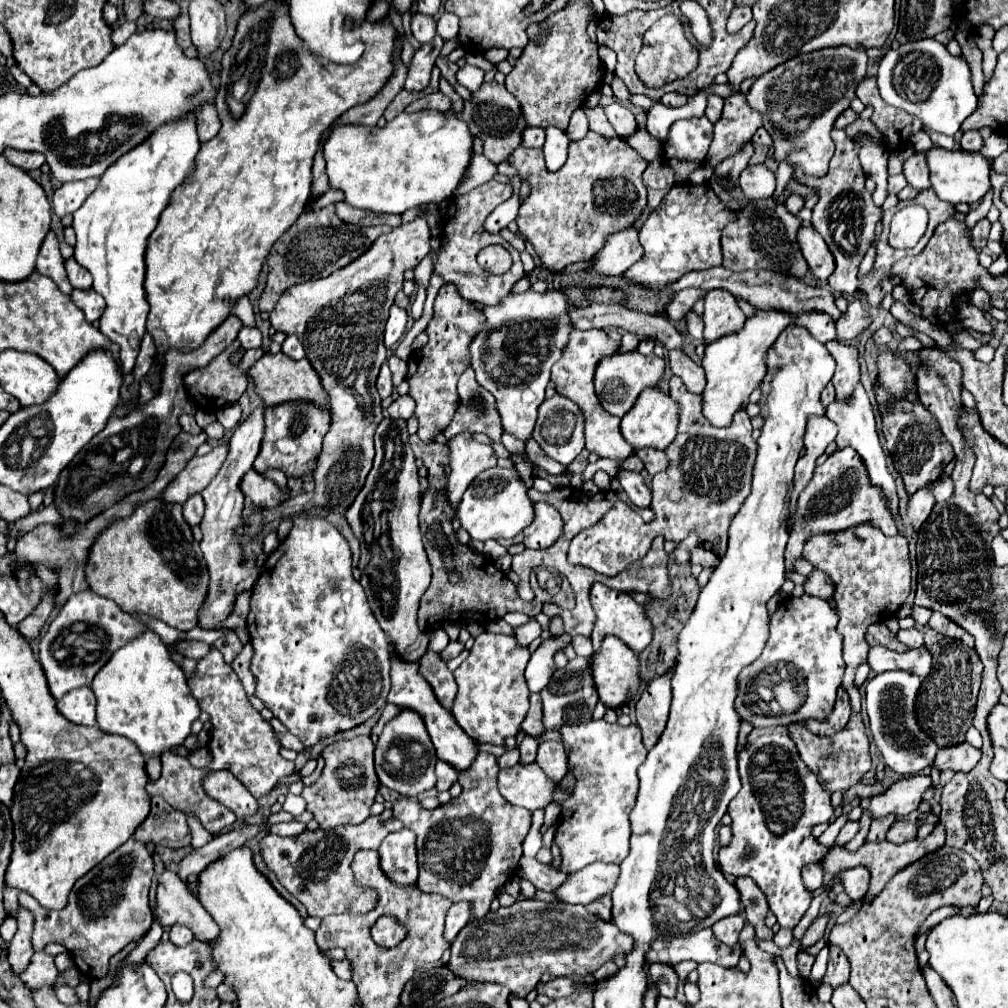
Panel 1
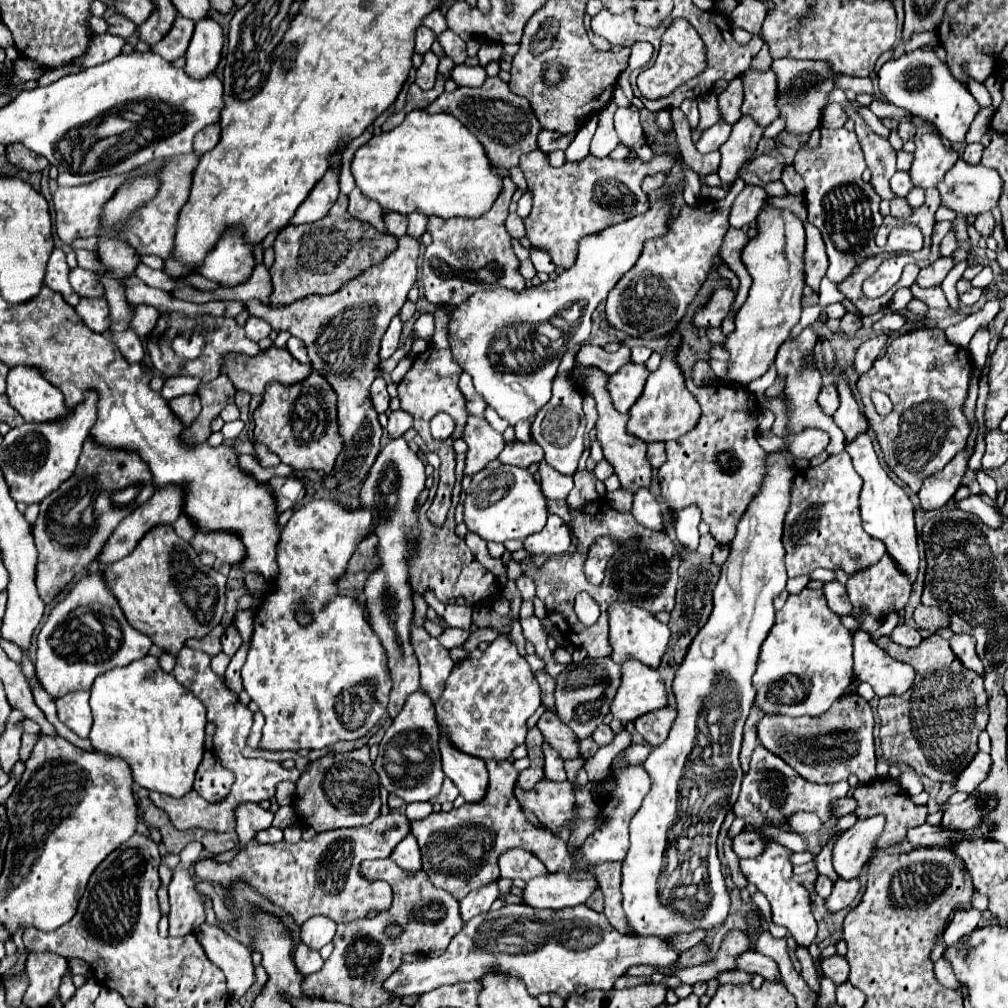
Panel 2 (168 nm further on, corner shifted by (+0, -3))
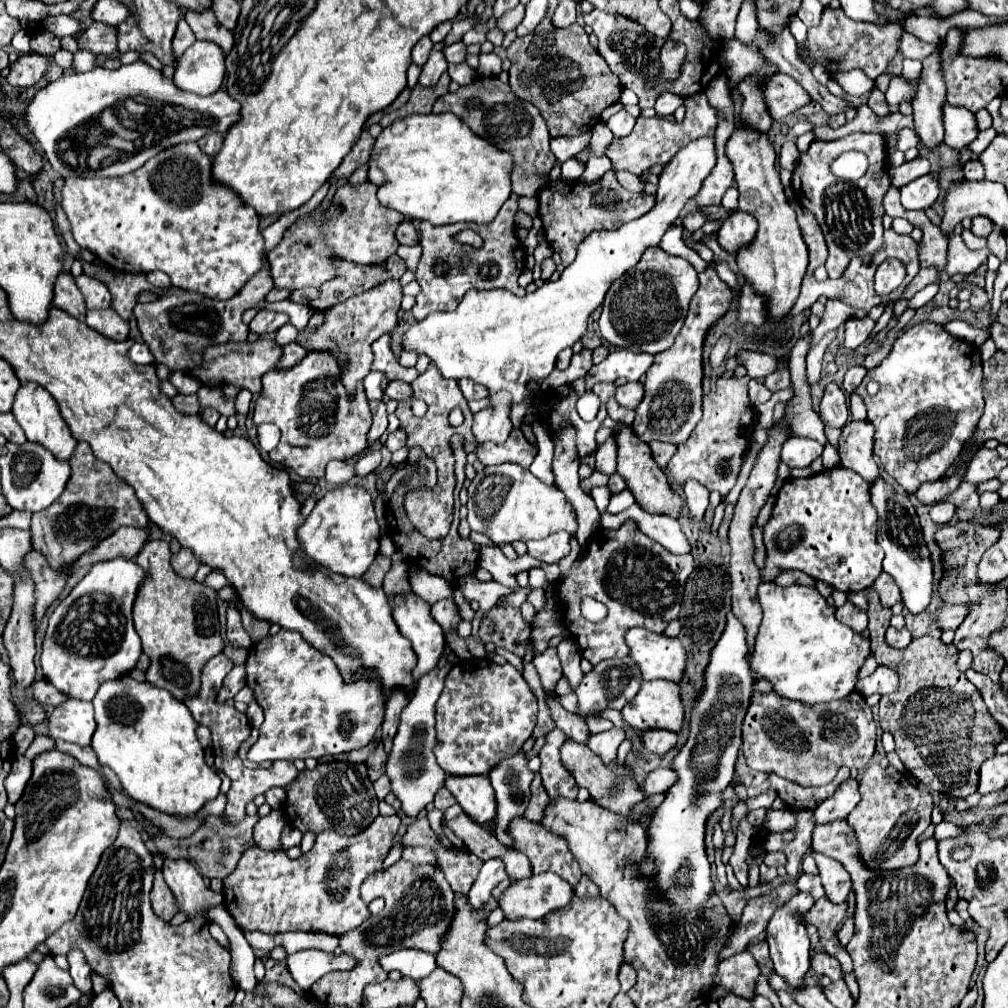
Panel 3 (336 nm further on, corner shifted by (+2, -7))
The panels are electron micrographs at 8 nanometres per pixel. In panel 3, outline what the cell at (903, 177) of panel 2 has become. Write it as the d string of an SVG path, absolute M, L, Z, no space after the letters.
M937 173L937 183L933 181L931 175L923 175L905 187L901 187L901 203L905 209L929 209L937 199L939 199L941 187L939 187L939 173Z

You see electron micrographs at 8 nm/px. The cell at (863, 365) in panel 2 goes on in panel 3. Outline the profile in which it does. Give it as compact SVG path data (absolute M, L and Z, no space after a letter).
M855 365L851 367L847 373L845 373L845 379L843 379L843 391L847 393L853 393L857 389L857 385L863 381L867 369L863 369L861 365Z

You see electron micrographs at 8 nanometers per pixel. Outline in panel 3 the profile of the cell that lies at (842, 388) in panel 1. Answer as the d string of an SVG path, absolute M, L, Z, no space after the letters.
M849 421L839 439L841 465L859 473L867 483L879 479L879 467L873 461L873 425L869 421Z

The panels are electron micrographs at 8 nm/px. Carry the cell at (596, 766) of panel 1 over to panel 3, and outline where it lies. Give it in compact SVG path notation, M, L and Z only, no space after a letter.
M658 768L649 773L643 793L653 795L653 793L665 793L669 787L677 781L677 774L670 768Z

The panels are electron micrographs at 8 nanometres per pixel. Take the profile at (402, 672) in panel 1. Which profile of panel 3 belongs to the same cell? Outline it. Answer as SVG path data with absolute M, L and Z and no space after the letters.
M447 777L445 787L455 795L463 811L479 825L485 825L497 815L497 803L493 799L493 787L489 787L489 777Z

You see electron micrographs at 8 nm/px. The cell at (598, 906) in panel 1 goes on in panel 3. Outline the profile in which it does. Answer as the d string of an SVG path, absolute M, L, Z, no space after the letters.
M583 875L583 877L581 877L581 881L579 881L579 885L575 887L575 895L577 895L577 897L599 895L599 889L597 889L597 885L595 885L587 875Z

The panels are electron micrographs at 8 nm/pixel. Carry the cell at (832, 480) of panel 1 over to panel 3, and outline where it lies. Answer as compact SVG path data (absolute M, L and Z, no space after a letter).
M845 467L825 469L807 479L787 479L777 493L767 531L763 527L765 563L761 567L761 579L773 581L781 571L803 571L813 579L819 579L843 593L855 593L871 587L873 579L881 575L881 547L877 543L877 511L869 503L869 485L861 475Z

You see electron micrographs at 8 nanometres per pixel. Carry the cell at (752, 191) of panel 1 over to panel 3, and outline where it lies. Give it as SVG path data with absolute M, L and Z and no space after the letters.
M737 211L725 219L717 233L717 241L723 251L737 255L739 249L751 245L757 235L757 221L753 215Z

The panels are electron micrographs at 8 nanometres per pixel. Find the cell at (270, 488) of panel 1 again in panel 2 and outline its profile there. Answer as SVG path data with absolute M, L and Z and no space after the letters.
M273 477L267 485L273 491L277 513L283 513L283 511L295 507L299 497L303 495L303 485L295 477Z

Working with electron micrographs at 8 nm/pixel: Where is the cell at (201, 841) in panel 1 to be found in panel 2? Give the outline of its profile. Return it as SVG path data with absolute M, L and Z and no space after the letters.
M189 843L181 851L181 863L173 871L173 881L169 885L169 935L183 937L195 931L197 925L205 921L201 895L195 891L195 879L189 875L189 867L199 859L203 851L201 843Z

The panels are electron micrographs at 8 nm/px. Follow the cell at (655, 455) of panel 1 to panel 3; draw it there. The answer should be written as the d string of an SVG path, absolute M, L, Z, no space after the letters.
M653 441L653 443L649 443L649 447L651 447L651 451L653 451L653 459L657 461L657 465L659 465L661 469L667 467L669 459L671 459L671 457L675 455L675 451L677 451L677 445L673 445L673 443L661 443L661 441Z

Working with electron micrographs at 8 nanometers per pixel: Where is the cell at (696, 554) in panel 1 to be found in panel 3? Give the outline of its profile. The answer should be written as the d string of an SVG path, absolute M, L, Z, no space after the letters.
M689 481L689 483L685 483L683 493L685 493L685 503L687 503L693 519L695 521L703 519L703 513L709 507L709 491L707 491L707 487L703 487L701 483Z

